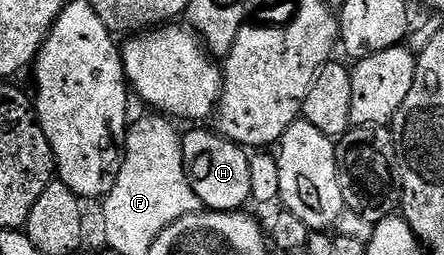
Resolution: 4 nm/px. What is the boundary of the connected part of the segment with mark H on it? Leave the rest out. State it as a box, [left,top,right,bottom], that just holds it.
[181,127,253,213]

